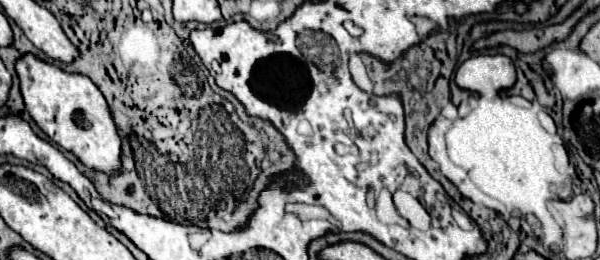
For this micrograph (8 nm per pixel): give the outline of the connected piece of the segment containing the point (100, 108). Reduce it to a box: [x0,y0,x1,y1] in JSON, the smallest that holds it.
[17,56,121,176]

